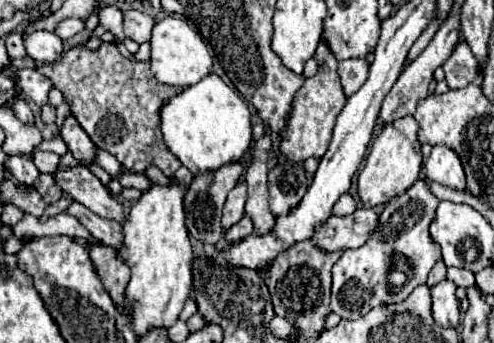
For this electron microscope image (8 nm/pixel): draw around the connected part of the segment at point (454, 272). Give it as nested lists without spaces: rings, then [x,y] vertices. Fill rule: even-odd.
[[[448,268],[448,280],[452,280],[456,286],[462,286],[462,288],[476,284],[474,274],[468,272],[466,268]]]

